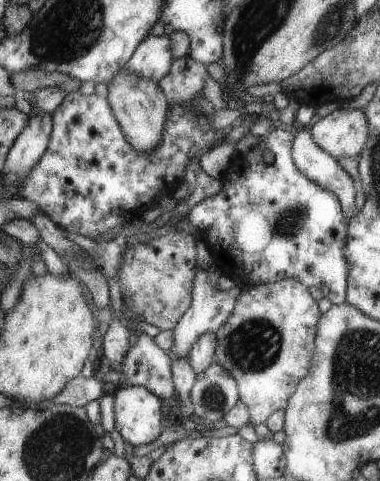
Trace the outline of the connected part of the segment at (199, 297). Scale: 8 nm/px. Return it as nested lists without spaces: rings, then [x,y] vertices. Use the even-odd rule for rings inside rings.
[[[201,267],[196,268],[195,277],[192,280],[192,300],[188,306],[187,312],[181,316],[177,324],[172,328],[173,345],[170,352],[167,354],[170,356],[170,361],[186,357],[190,344],[205,331],[217,330],[219,325],[225,322],[227,316],[231,312],[233,306],[235,306],[235,300],[238,294],[241,292],[239,286],[234,285],[227,291],[220,291],[216,289],[208,279],[209,269],[203,269]]]

